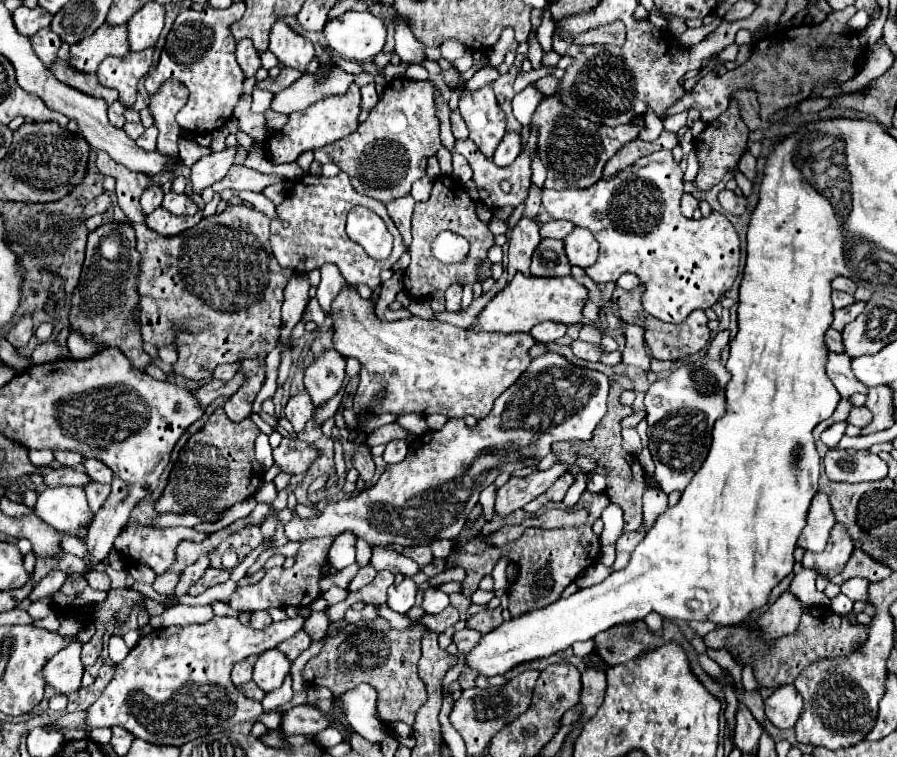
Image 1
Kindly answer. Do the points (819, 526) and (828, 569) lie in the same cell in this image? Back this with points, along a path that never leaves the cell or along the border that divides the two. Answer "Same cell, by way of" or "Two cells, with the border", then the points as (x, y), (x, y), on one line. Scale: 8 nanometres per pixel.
Two cells, with the border (806, 551), (816, 553), (823, 551), (829, 541), (829, 534), (836, 523)

